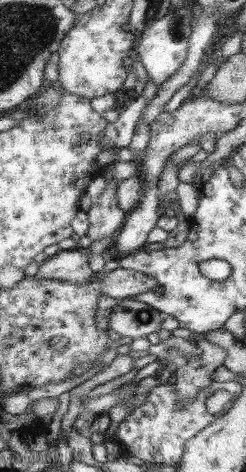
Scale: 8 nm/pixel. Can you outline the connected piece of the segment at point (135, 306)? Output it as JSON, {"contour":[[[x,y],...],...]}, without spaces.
{"contour":[[[119,298],[118,304],[110,311],[109,329],[122,337],[140,339],[162,329],[166,315],[152,306],[132,298]]]}

